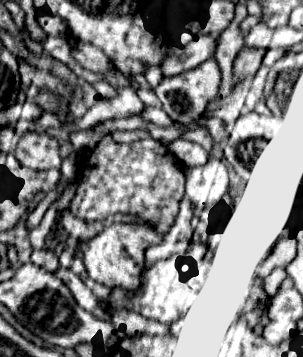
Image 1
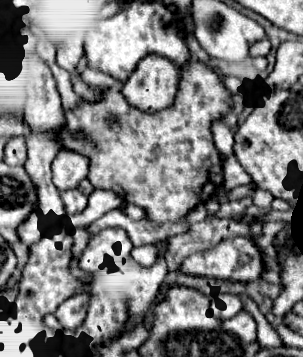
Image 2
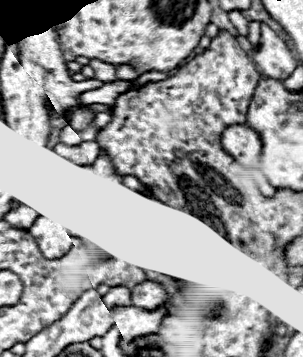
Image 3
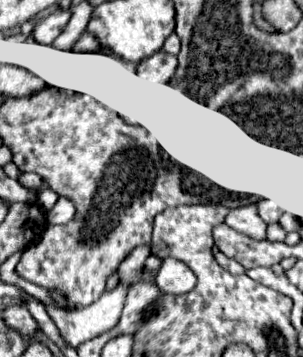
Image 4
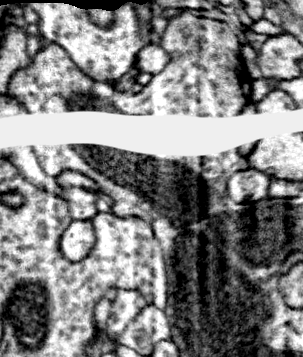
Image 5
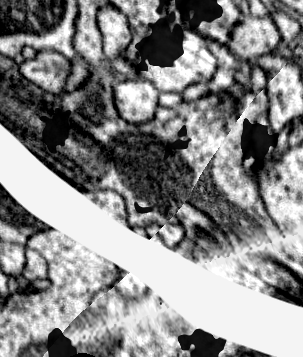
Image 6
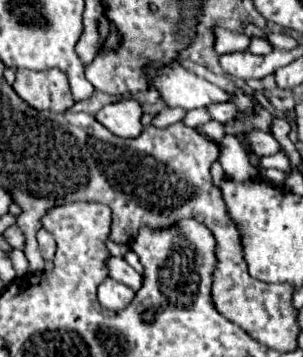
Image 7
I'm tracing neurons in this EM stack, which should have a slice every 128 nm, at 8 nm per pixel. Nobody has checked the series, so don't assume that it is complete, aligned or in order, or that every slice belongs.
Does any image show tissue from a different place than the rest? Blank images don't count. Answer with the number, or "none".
none

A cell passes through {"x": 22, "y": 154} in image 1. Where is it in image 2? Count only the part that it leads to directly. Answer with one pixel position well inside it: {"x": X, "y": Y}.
{"x": 234, "y": 175}

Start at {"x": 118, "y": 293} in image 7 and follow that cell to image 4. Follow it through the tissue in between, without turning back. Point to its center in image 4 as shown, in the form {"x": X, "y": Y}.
{"x": 174, "y": 278}

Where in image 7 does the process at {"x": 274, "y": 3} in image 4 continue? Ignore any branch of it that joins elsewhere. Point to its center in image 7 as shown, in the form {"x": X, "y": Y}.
{"x": 49, "y": 91}

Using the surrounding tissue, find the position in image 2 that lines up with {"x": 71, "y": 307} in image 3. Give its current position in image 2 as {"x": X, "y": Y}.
{"x": 39, "y": 256}

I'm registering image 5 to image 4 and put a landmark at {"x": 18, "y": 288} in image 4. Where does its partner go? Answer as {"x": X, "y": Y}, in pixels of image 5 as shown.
{"x": 39, "y": 55}

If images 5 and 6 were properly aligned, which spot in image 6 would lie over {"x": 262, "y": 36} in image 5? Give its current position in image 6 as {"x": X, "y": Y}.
{"x": 276, "y": 56}

